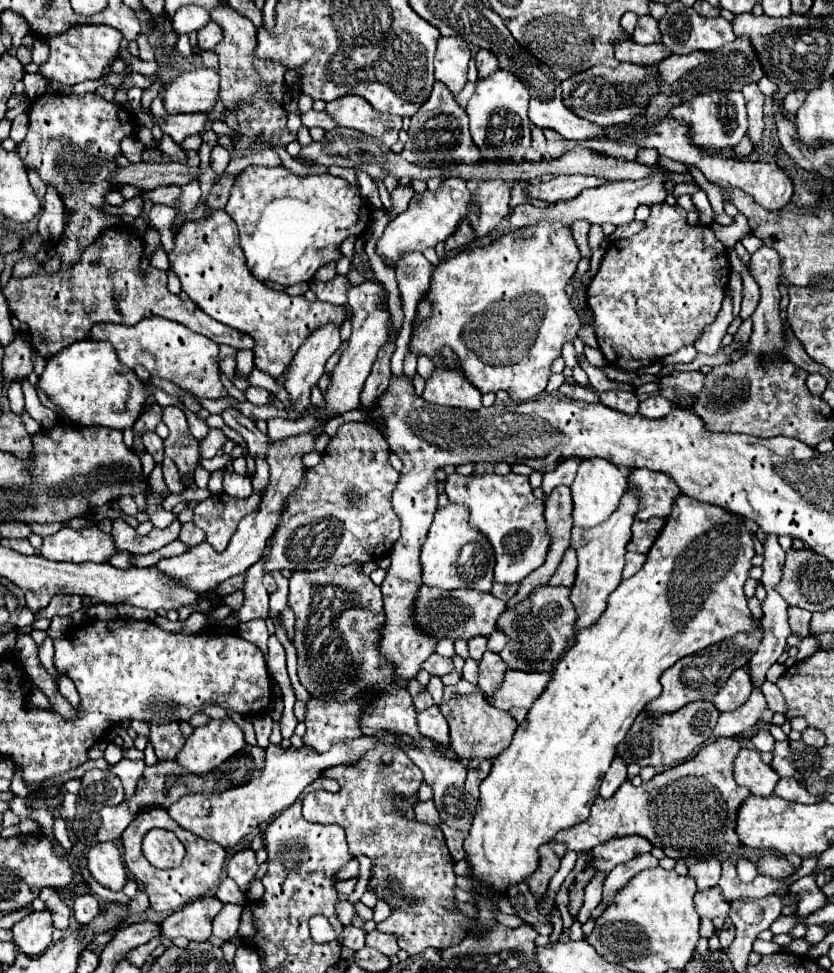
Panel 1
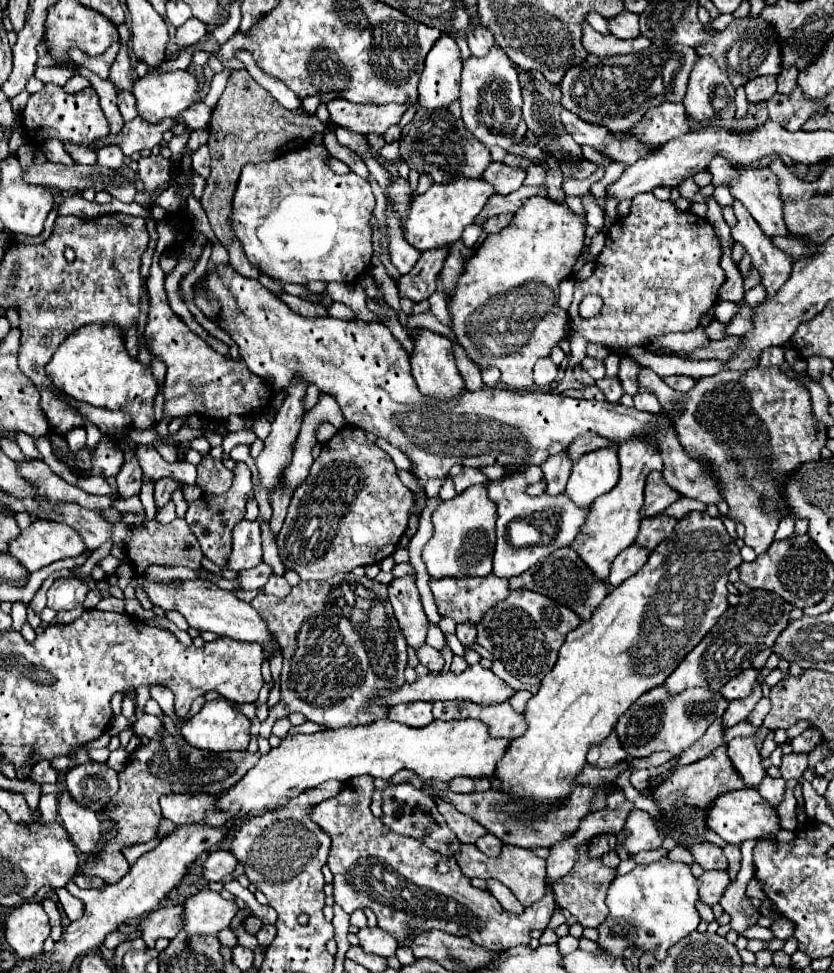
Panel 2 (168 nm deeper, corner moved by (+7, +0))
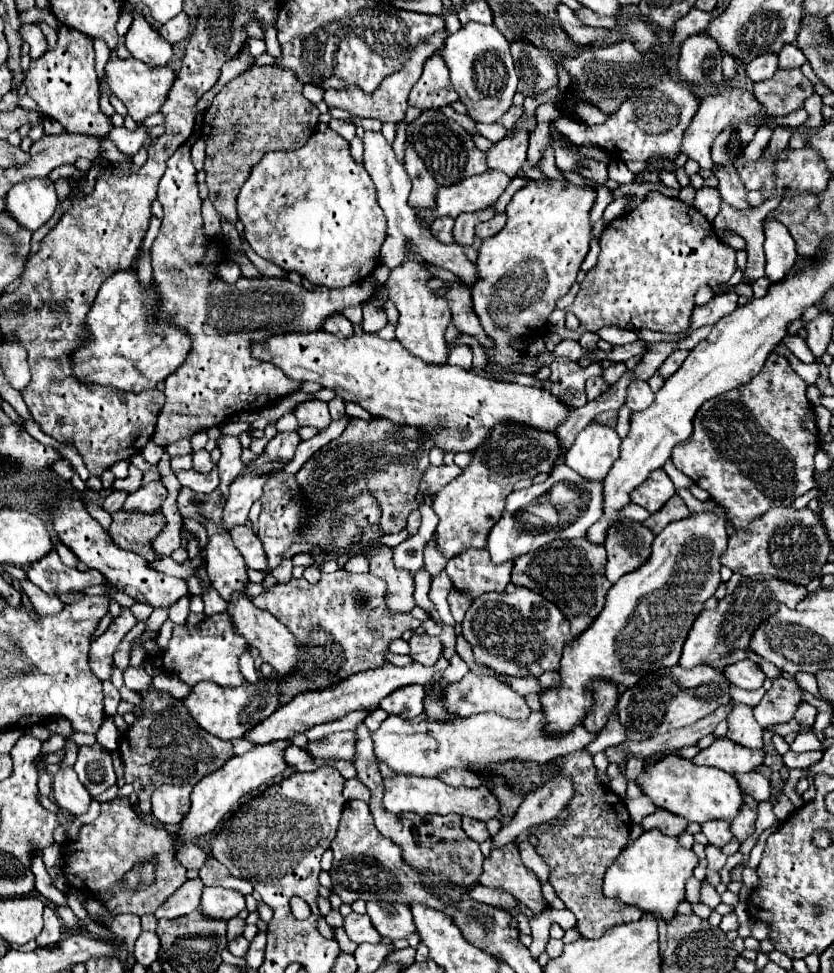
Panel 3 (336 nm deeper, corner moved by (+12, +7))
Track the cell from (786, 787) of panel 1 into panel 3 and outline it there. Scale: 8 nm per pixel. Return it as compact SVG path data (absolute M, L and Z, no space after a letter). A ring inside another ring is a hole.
M748 772L748 774L734 774L742 794L752 796L756 802L770 798L770 782L760 772Z

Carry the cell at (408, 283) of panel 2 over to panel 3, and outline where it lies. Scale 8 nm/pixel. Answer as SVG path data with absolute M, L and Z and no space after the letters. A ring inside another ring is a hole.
M444 216L444 218L436 218L430 226L432 234L442 242L442 244L452 244L454 236L452 236L452 226L454 226L454 218Z

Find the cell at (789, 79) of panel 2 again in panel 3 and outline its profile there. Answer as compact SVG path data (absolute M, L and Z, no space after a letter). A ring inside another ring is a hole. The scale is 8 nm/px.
M786 44L782 50L780 50L780 54L778 54L778 58L780 58L780 68L800 68L804 62L806 62L806 56L802 54L802 50L798 50L796 46L792 46L792 44Z

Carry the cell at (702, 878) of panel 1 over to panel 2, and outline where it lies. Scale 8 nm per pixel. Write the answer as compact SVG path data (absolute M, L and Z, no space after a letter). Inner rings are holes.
M697 843L691 847L691 855L695 863L703 867L703 871L713 871L713 869L727 869L727 859L721 851L721 847L713 843Z

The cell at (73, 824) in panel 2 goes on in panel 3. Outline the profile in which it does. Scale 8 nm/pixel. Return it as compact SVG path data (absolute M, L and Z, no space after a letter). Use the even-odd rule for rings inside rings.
M60 766L58 772L54 774L52 798L62 810L76 814L76 816L88 812L88 806L92 800L86 786L78 780L76 772L72 770L72 766L68 766L68 768Z

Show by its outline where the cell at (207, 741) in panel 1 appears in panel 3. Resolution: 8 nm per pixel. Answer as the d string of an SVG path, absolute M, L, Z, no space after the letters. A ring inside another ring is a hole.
M258 676L256 686L250 682L244 682L238 688L224 688L214 682L198 682L192 692L184 698L186 708L190 710L192 718L210 734L222 740L234 740L242 738L246 730L260 724L264 718L268 718L278 706L280 706L280 690L276 678Z

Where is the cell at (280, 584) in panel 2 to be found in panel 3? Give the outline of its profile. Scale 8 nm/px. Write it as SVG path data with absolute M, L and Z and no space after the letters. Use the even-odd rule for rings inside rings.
M282 560L278 568L272 570L272 574L276 576L276 580L282 584L282 582L288 582L292 578L292 560Z

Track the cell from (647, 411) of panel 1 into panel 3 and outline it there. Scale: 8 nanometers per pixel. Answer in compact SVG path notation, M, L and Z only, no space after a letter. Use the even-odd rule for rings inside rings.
M634 380L634 382L630 382L628 396L626 396L626 406L628 406L632 412L644 410L644 408L648 408L652 402L654 402L654 392L650 390L648 382L644 382L644 380Z

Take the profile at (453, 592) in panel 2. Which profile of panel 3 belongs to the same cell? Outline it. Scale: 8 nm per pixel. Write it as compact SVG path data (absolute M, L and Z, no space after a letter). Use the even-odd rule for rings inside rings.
M468 548L448 562L446 572L458 590L478 598L484 592L502 592L510 582L512 566L514 560L494 564L486 548Z

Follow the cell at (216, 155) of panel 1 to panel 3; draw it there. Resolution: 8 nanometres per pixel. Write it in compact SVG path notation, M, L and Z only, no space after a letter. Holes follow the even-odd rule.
M202 138L192 146L192 162L196 170L202 170L202 164L204 164L204 140Z

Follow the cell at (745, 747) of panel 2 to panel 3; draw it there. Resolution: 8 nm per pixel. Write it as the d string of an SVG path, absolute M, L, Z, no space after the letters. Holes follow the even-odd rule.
M734 702L726 720L728 720L728 734L726 734L728 740L742 744L750 750L762 748L762 732L764 730L754 720L752 706Z

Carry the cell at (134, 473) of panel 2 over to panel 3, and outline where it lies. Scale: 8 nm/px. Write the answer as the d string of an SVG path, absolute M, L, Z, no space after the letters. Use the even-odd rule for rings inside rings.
M112 490L112 492L106 496L106 500L102 502L102 508L104 508L108 514L114 514L114 512L118 512L118 510L122 508L122 502L126 500L126 496L128 496L128 492Z

